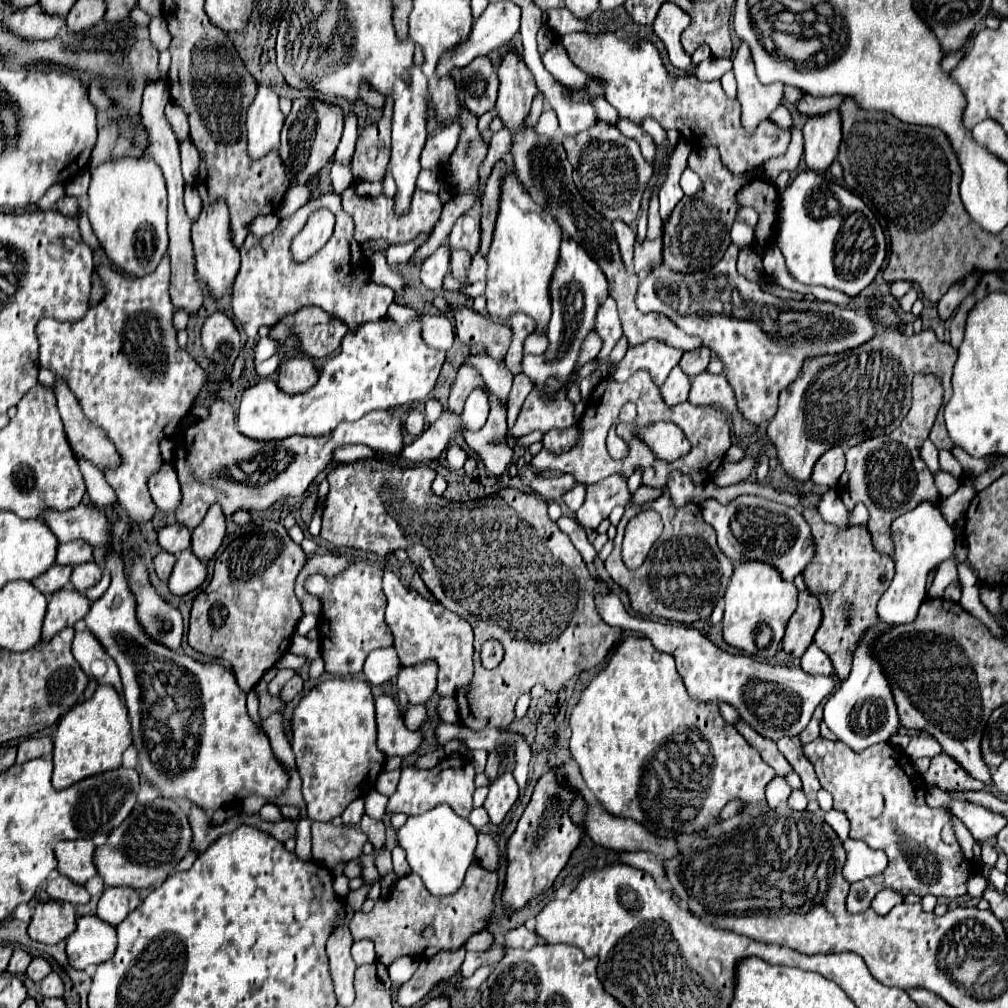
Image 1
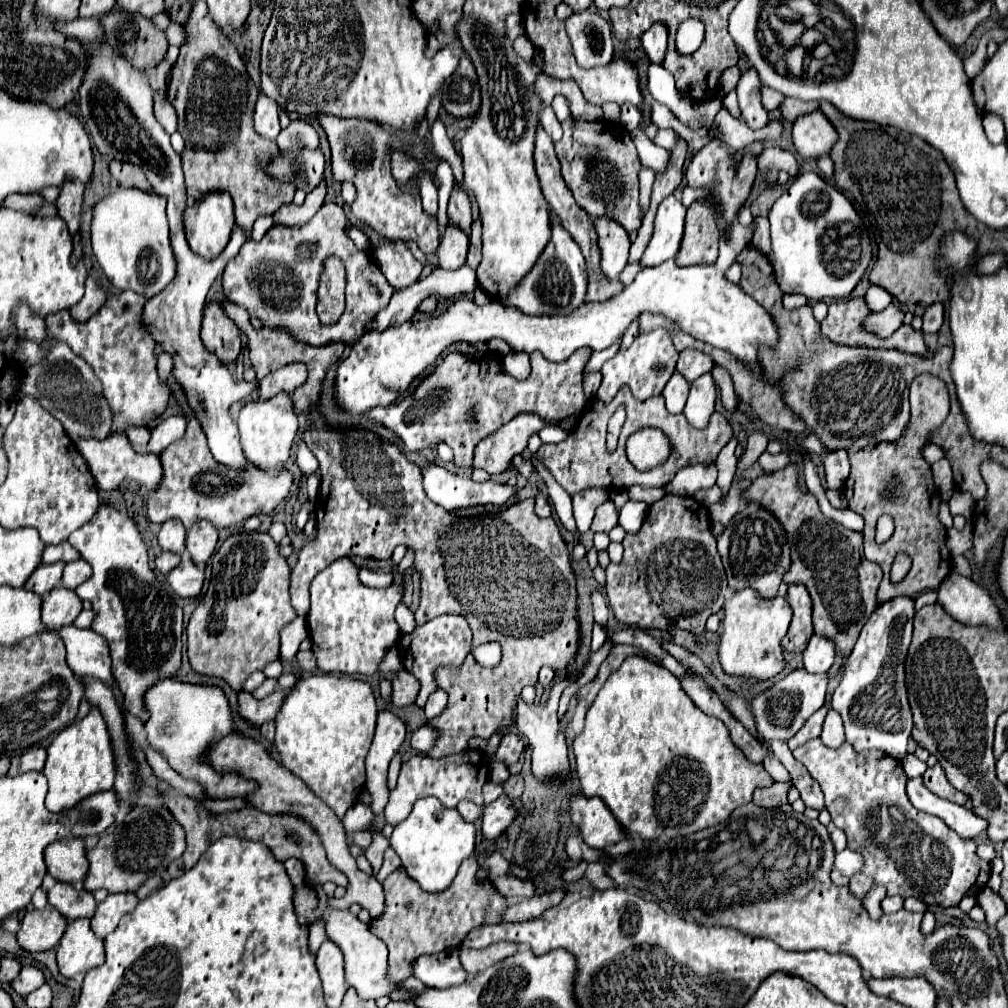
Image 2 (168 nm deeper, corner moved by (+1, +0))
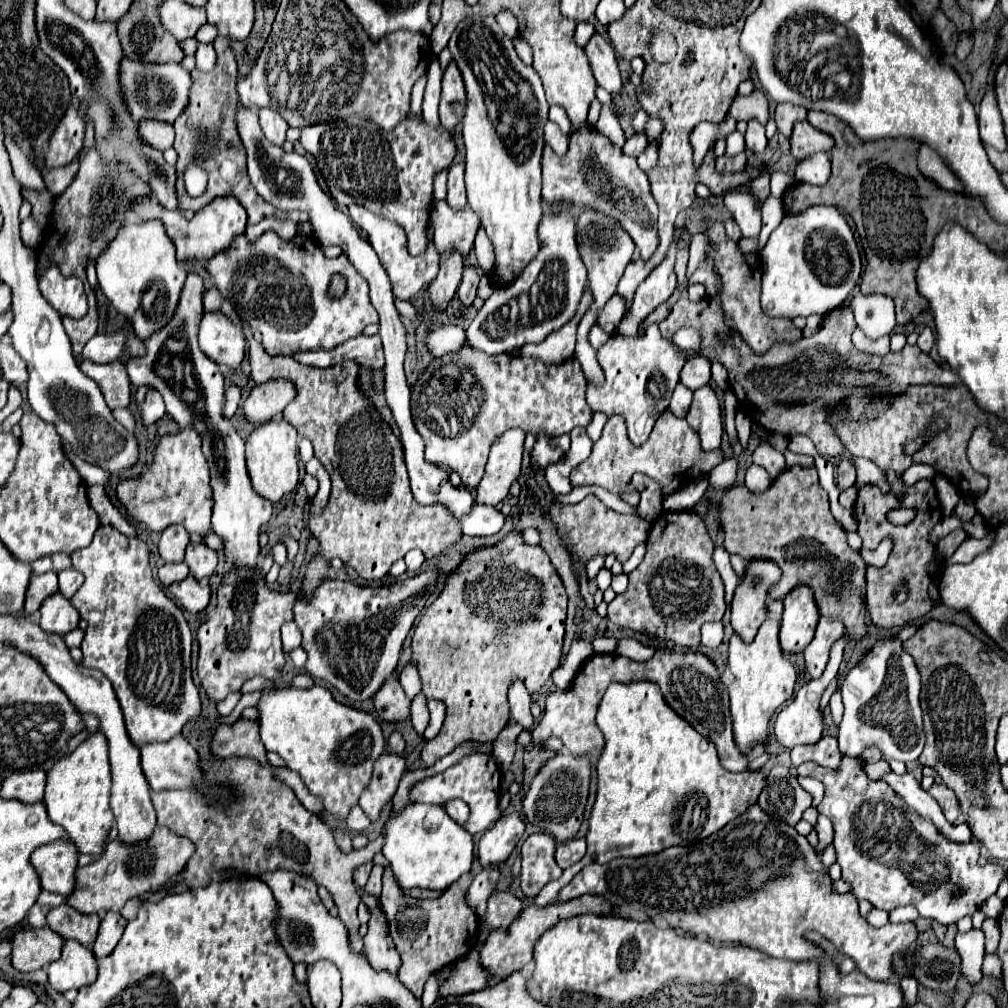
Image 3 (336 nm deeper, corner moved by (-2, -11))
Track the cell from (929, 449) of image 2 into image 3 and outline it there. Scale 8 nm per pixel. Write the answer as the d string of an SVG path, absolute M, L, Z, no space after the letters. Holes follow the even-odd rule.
M913 464L907 472L901 474L901 478L903 478L903 482L905 482L907 486L911 486L911 484L923 480L923 478L931 480L935 474L937 474L937 472L935 472L933 466L929 466L929 464Z

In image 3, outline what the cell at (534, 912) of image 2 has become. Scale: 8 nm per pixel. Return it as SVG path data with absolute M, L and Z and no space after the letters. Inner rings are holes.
M583 894L579 898L573 898L573 900L567 900L567 902L553 902L553 904L547 904L547 906L535 906L531 904L529 908L525 908L507 928L495 928L491 930L491 934L487 936L483 948L481 948L481 964L493 974L489 986L495 984L495 978L497 980L503 980L507 978L511 972L515 970L521 970L525 968L525 964L529 964L533 960L533 946L535 946L535 940L551 926L555 926L559 920L563 918L573 918L573 916L579 916L579 914L609 914L613 910L613 906L603 900L601 896L591 896L591 894Z

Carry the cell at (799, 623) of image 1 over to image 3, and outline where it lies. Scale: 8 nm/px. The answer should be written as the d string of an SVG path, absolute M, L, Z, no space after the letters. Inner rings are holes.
M797 586L785 596L785 612L781 620L781 648L783 652L797 654L813 640L819 622L819 610L807 586Z

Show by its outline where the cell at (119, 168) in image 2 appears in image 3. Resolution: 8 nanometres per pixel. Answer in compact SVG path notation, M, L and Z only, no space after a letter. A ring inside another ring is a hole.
M141 196L137 200L129 202L129 208L141 218L141 220L163 220L167 234L171 236L175 248L177 248L177 260L181 264L185 264L187 260L209 260L215 256L215 252L223 252L231 246L231 242L245 232L245 222L247 222L247 214L241 208L241 204L231 198L215 198L211 204L203 206L191 220L187 220L181 212L171 212L167 208L163 208L155 198L151 196Z

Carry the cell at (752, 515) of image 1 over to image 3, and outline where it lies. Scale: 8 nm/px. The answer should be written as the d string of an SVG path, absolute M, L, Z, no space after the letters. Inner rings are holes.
M749 560L745 574L739 580L731 604L731 626L745 642L755 638L755 632L767 618L767 598L771 586L781 578L781 568L773 560Z

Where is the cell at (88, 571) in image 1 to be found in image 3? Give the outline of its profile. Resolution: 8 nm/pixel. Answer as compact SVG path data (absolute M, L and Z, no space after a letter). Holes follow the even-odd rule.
M63 570L57 574L59 576L59 592L65 596L65 598L71 598L81 586L83 586L83 576L77 572L77 570Z

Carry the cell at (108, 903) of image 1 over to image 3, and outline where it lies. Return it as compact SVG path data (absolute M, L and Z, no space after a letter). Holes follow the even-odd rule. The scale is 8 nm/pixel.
M107 912L105 918L101 920L101 928L99 928L97 940L93 944L93 954L97 958L111 954L121 938L125 926L127 926L127 920L119 912Z

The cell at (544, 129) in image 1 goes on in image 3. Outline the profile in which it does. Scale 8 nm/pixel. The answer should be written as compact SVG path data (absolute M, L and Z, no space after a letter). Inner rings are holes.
M549 122L545 126L545 140L557 155L563 156L567 153L569 138L559 130L559 126L555 122Z

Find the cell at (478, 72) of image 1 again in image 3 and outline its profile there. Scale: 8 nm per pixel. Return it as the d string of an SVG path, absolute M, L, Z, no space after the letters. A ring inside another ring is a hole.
M455 62L447 66L443 72L443 90L441 90L441 104L439 104L439 118L441 126L447 130L455 130L467 108L467 90L463 76L459 74L459 68Z

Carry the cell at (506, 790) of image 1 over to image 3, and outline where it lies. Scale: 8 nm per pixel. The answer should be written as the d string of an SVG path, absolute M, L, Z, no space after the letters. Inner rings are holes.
M523 814L501 816L489 830L485 830L479 840L479 862L481 866L501 864L515 850L517 842L525 834L525 818Z

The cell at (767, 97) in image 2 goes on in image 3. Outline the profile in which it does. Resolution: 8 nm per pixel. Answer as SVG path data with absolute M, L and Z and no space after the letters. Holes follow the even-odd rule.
M753 90L749 96L741 98L737 96L729 108L729 114L735 120L749 120L749 118L757 118L761 124L767 124L769 120L769 108L767 108L767 98L763 92Z

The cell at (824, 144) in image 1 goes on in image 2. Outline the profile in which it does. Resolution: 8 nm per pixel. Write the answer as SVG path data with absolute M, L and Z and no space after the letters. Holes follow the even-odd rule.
M818 109L814 113L800 115L794 121L792 141L802 159L816 159L828 153L836 139L836 129Z

